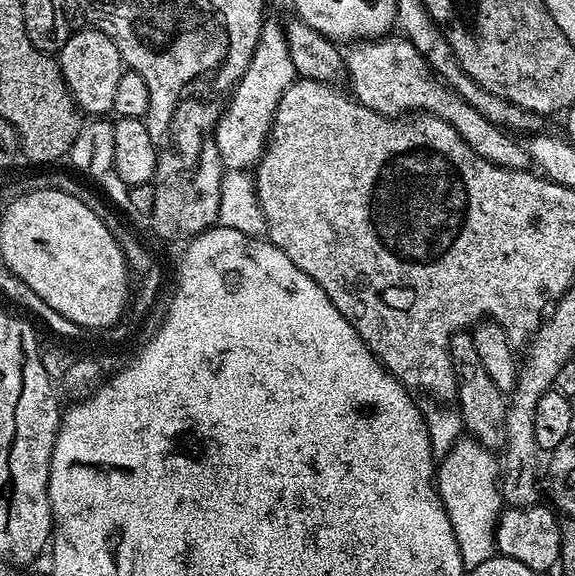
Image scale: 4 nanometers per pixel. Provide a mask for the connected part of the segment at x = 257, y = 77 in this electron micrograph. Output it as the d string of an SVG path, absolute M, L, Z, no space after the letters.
M267 18L261 29L260 39L243 77L233 88L228 107L219 114L214 141L220 153L220 159L226 169L250 171L257 166L262 153L269 142L271 121L283 91L297 78L288 53L285 26L280 20Z

